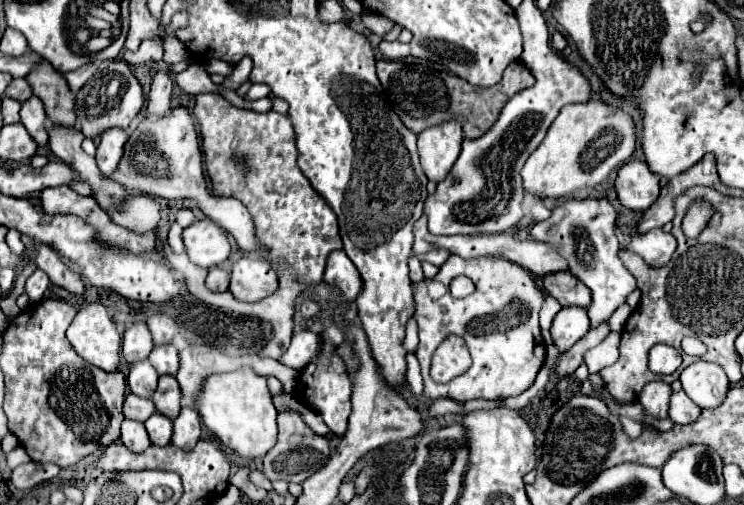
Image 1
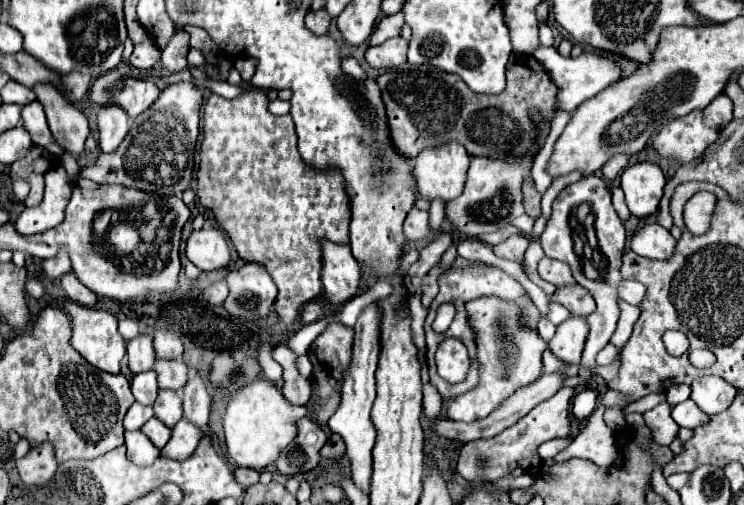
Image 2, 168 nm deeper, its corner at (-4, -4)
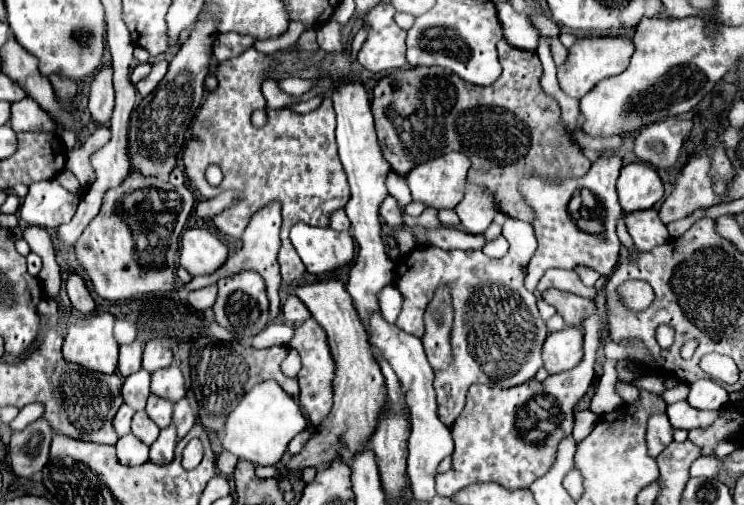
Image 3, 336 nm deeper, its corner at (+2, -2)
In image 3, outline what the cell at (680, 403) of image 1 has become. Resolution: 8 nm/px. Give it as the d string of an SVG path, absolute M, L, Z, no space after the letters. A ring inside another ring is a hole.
M678 401L668 405L668 419L674 429L698 429L698 427L710 427L722 411L700 411L688 405L688 401Z

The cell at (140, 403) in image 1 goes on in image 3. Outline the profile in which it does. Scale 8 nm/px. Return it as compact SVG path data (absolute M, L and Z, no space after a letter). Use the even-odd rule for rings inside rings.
M122 405L114 417L114 429L118 433L118 437L130 433L130 421L132 421L132 415L134 411L128 407L128 405Z

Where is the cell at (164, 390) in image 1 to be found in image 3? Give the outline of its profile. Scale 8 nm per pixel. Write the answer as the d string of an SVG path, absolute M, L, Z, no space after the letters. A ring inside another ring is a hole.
M156 395L148 397L148 405L146 405L146 413L150 415L150 419L160 427L168 427L172 421L172 403L168 403L166 399L160 399Z

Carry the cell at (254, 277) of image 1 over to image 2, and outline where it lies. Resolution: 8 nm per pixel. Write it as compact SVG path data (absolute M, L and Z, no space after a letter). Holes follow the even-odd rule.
M246 263L244 267L228 273L226 281L230 295L224 301L224 307L230 315L252 321L270 313L272 303L276 301L276 285L262 265Z

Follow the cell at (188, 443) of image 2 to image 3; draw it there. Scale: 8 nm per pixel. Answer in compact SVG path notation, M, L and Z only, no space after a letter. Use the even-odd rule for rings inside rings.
M170 425L160 431L158 439L150 445L150 461L156 465L166 465L174 459L176 449L176 429Z

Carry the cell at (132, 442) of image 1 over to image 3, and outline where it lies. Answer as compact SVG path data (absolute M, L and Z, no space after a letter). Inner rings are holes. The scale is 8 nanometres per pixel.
M132 433L118 439L116 451L122 465L142 465L148 461L148 445L144 445Z

